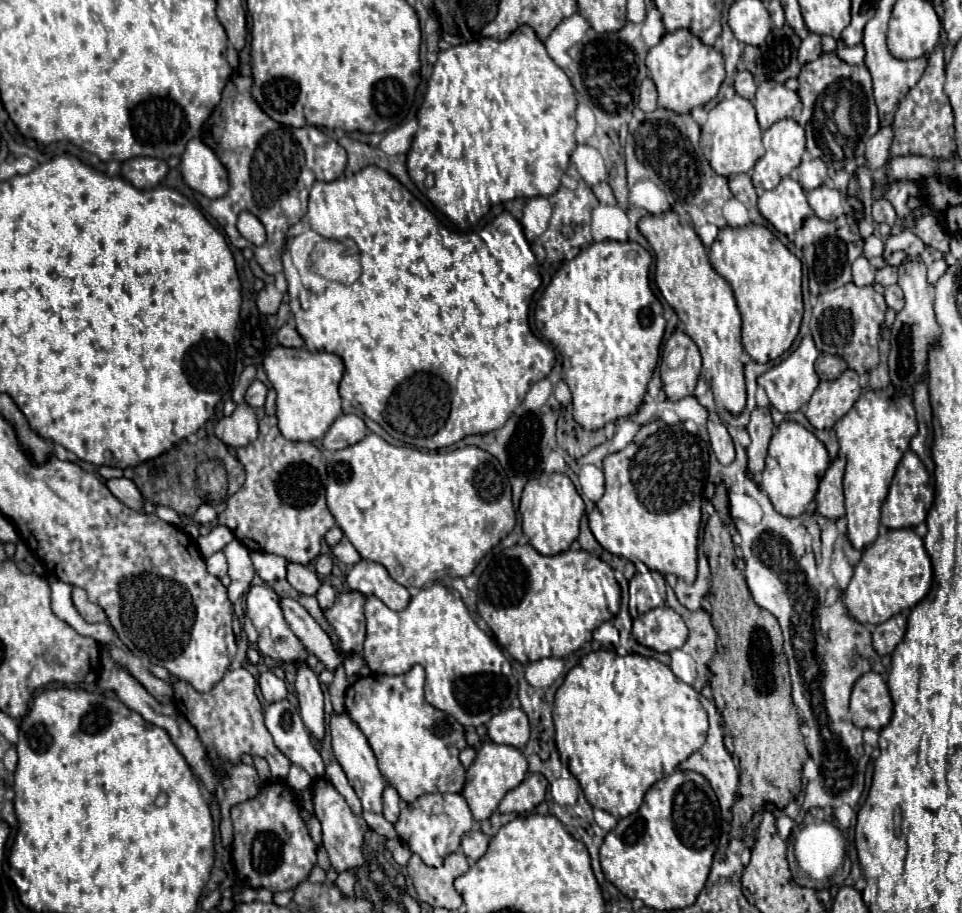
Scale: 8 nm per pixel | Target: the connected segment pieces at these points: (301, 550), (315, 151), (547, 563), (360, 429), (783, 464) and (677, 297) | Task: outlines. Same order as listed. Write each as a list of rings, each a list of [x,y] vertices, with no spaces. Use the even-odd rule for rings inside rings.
[[[263,416],[259,422],[259,438],[253,444],[235,448],[239,462],[245,468],[245,484],[227,500],[225,512],[219,514],[219,524],[227,526],[233,536],[253,552],[271,552],[287,558],[293,564],[309,566],[321,550],[321,538],[335,526],[335,518],[325,504],[325,456],[311,442],[289,442],[281,436],[277,416]]]
[[[233,76],[227,82],[221,102],[213,110],[211,118],[205,122],[201,134],[203,142],[213,148],[221,164],[227,168],[231,188],[223,198],[209,200],[201,194],[195,194],[195,200],[207,214],[217,220],[217,224],[225,230],[235,248],[251,248],[255,252],[257,264],[267,274],[277,274],[283,270],[281,252],[285,246],[285,234],[289,226],[305,216],[307,196],[313,182],[329,182],[339,178],[347,164],[347,152],[315,126],[295,130],[271,120],[255,102],[251,86],[253,78]],[[241,210],[253,212],[263,222],[267,230],[267,242],[263,246],[253,246],[239,234],[235,224]]]
[[[511,546],[503,548],[489,562],[479,582],[477,610],[487,626],[493,630],[497,642],[509,652],[509,656],[521,664],[541,658],[563,658],[585,642],[591,640],[591,632],[605,620],[617,616],[621,604],[621,588],[613,578],[613,568],[591,556],[585,550],[567,550],[555,556],[543,556],[533,546]]]
[[[341,414],[333,422],[329,432],[323,436],[323,446],[325,446],[325,450],[335,452],[335,450],[343,450],[351,444],[357,444],[365,436],[367,436],[367,426],[365,426],[363,418],[359,418],[357,414]]]
[[[783,420],[769,442],[767,466],[763,470],[761,488],[767,492],[777,512],[781,512],[783,516],[801,516],[817,492],[817,474],[825,474],[827,468],[829,454],[825,444],[805,426],[791,420]]]
[[[667,210],[659,216],[643,216],[639,220],[639,232],[647,238],[655,252],[657,288],[661,290],[669,306],[677,312],[679,320],[685,324],[687,336],[697,344],[703,356],[703,376],[711,386],[717,404],[731,414],[739,414],[745,408],[741,316],[729,282],[713,270],[701,238],[693,230],[693,226],[683,226],[679,222],[677,212]]]

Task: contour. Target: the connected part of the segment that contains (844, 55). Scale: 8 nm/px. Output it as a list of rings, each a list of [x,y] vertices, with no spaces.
[[[837,40],[837,54],[841,56],[841,60],[845,60],[847,64],[863,64],[863,56],[865,56],[865,50],[861,46],[855,46],[855,48],[845,48],[845,44],[841,40]]]

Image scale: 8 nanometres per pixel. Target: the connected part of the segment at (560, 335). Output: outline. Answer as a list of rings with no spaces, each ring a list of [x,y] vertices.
[[[603,240],[603,242],[593,242],[587,250],[583,248],[579,252],[577,258],[565,262],[553,276],[551,284],[545,288],[541,300],[535,304],[535,328],[539,330],[539,334],[549,340],[563,358],[563,382],[569,386],[572,396],[573,418],[579,426],[583,426],[585,430],[599,430],[603,428],[607,422],[615,422],[619,418],[627,418],[639,412],[643,396],[647,392],[647,384],[653,376],[653,370],[657,366],[659,360],[659,346],[663,340],[663,332],[665,332],[665,318],[663,318],[663,306],[661,302],[655,298],[653,290],[649,288],[649,266],[651,266],[651,254],[641,248],[637,242],[613,242],[613,240]]]

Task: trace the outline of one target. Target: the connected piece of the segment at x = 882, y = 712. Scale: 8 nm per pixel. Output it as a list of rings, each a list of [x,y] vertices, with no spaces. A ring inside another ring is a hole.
[[[863,674],[853,686],[851,694],[851,718],[857,728],[871,728],[879,732],[889,724],[893,714],[893,702],[889,696],[887,682],[875,674]]]

